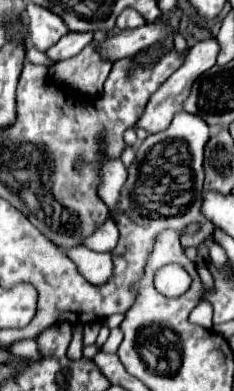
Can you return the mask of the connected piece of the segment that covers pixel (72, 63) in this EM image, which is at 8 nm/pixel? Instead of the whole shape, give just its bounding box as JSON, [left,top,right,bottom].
[50,39,110,95]

